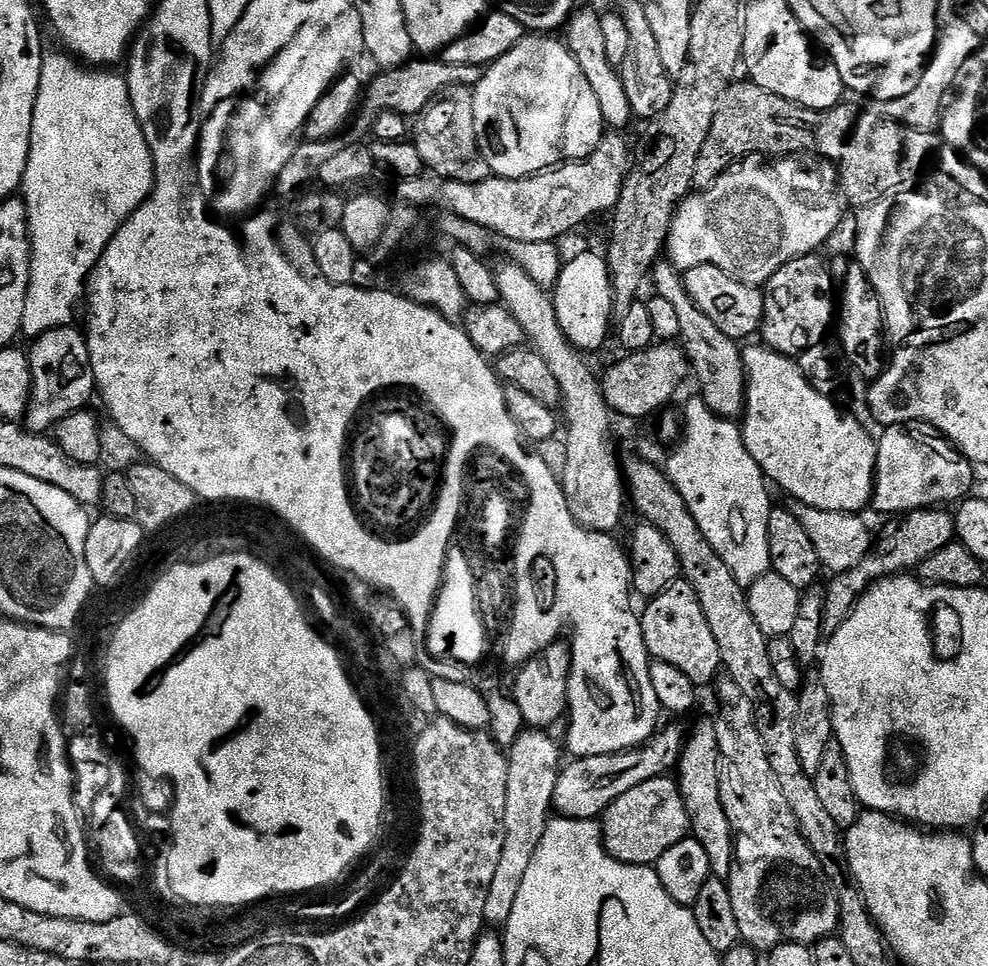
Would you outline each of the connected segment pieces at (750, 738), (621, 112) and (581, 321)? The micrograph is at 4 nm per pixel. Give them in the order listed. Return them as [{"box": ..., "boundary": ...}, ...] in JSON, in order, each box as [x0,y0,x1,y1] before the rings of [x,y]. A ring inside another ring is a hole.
[{"box":[714,678,840,950],"boundary":[[[727,678],[721,679],[715,688],[720,695],[720,713],[714,716],[720,747],[720,797],[736,842],[736,869],[729,874],[726,883],[730,890],[730,902],[734,902],[734,918],[738,918],[741,941],[757,950],[771,950],[779,944],[814,946],[840,927],[836,894],[818,858],[801,834],[782,794],[782,786],[778,786],[778,778],[774,778],[774,770],[770,770],[770,758],[766,758],[766,746],[762,746],[747,698],[735,682]]]},{"box":[562,7,634,130],"boundary":[[[577,7],[568,17],[568,23],[562,29],[562,43],[574,54],[574,62],[582,66],[582,74],[586,74],[586,82],[590,82],[590,90],[598,94],[598,106],[602,110],[605,125],[612,130],[624,130],[634,117],[630,110],[630,102],[626,98],[626,86],[622,86],[617,65],[610,62],[606,54],[606,41],[602,35],[601,13],[592,8]]]},{"box":[554,252,612,353],"boundary":[[[580,252],[572,261],[565,263],[560,269],[560,277],[554,289],[558,326],[562,326],[562,334],[571,342],[572,347],[581,353],[596,352],[604,344],[604,339],[610,336],[610,321],[612,310],[612,280],[608,277],[608,262],[603,255],[595,256],[592,252]]]}]

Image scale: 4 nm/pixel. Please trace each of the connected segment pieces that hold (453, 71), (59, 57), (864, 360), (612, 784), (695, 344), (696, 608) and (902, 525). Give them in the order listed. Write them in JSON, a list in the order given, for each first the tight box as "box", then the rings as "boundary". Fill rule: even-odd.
[{"box":[350,58,484,138],"boundary":[[[413,58],[400,68],[389,68],[381,71],[380,76],[376,76],[366,84],[366,91],[362,97],[362,107],[359,109],[358,115],[351,121],[350,132],[352,128],[353,137],[364,138],[372,131],[373,121],[381,112],[397,112],[398,115],[405,118],[415,118],[432,103],[433,100],[444,95],[450,88],[466,88],[473,89],[480,79],[484,76],[484,68],[478,64],[448,64],[445,60],[435,58]]]},{"box":[21,51,154,338],"boundary":[[[49,51],[44,58],[40,85],[38,86],[38,98],[34,102],[34,118],[30,130],[30,154],[24,171],[24,183],[22,185],[22,199],[28,211],[28,243],[32,250],[30,258],[30,282],[26,294],[26,310],[22,310],[21,333],[26,337],[35,338],[46,334],[51,328],[66,328],[73,323],[76,316],[76,303],[83,301],[86,296],[88,277],[96,268],[106,250],[106,246],[114,238],[114,234],[127,222],[128,217],[146,202],[146,198],[152,193],[154,186],[154,162],[150,154],[150,146],[146,146],[146,138],[142,134],[142,126],[138,126],[138,118],[134,114],[134,106],[130,102],[130,90],[128,81],[123,75],[115,76],[112,70],[97,70],[92,66],[85,66],[77,62],[71,55],[63,51]]]},{"box":[830,256,886,382],"boundary":[[[840,256],[836,261],[831,261],[830,271],[832,283],[838,289],[839,351],[851,371],[862,374],[862,378],[874,382],[882,375],[886,367],[885,353],[880,353],[883,348],[884,351],[886,348],[884,311],[880,305],[880,299],[868,281],[866,270],[862,270],[862,266],[856,263],[855,259],[848,257],[847,260],[846,257]]]},{"box":[552,724,686,820],"boundary":[[[676,724],[663,728],[638,748],[601,756],[582,756],[573,759],[573,764],[565,763],[560,769],[558,786],[554,786],[552,806],[555,815],[571,820],[596,820],[603,817],[605,810],[618,798],[622,798],[626,790],[634,790],[634,786],[642,786],[642,782],[650,782],[675,769],[680,762],[686,732]]]},{"box":[650,262,748,420],"boundary":[[[660,262],[653,267],[650,273],[650,284],[653,284],[655,295],[666,298],[671,302],[678,317],[678,340],[684,349],[684,356],[688,359],[688,367],[691,375],[696,376],[696,384],[700,387],[699,399],[727,420],[736,420],[743,413],[744,401],[748,398],[748,382],[744,379],[742,367],[742,348],[737,341],[732,340],[698,306],[694,306],[694,300],[690,294],[686,294],[683,275],[670,262]]]},{"box":[640,578,722,686],"boundary":[[[681,578],[666,586],[662,594],[651,597],[645,604],[648,605],[644,612],[642,608],[640,625],[649,657],[653,661],[661,660],[674,666],[686,674],[686,678],[695,686],[711,685],[717,679],[716,671],[719,673],[722,665],[718,642],[714,642],[714,634],[710,634],[710,622],[706,622],[706,614],[702,614],[698,594],[694,594],[692,587]]]},{"box":[824,507,956,638],"boundary":[[[943,507],[920,508],[916,512],[892,518],[888,525],[881,530],[875,541],[874,550],[868,553],[858,566],[848,572],[842,572],[831,577],[832,581],[824,588],[824,634],[831,638],[836,631],[850,618],[854,606],[860,596],[869,586],[886,576],[899,576],[919,569],[926,558],[938,554],[945,546],[956,540],[956,517]]]}]

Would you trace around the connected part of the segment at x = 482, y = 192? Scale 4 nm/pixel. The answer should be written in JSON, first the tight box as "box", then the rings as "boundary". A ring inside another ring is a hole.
{"box":[395,135,630,244],"boundary":[[[605,135],[585,160],[565,162],[536,176],[506,178],[493,174],[487,180],[473,184],[447,180],[435,174],[401,179],[396,184],[395,199],[413,209],[444,208],[440,210],[474,222],[496,238],[550,244],[586,223],[590,216],[599,212],[611,213],[616,207],[630,167],[630,148],[628,152],[628,144],[620,136],[623,135]]]}

